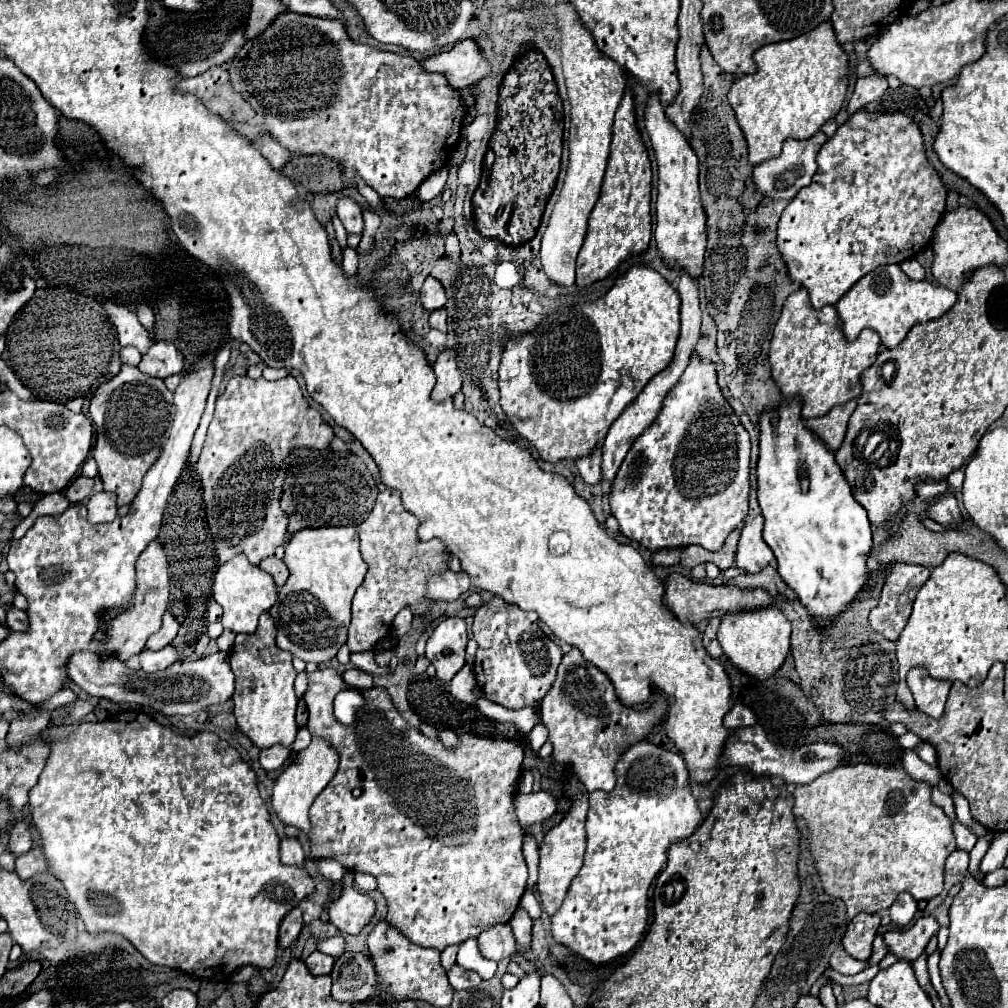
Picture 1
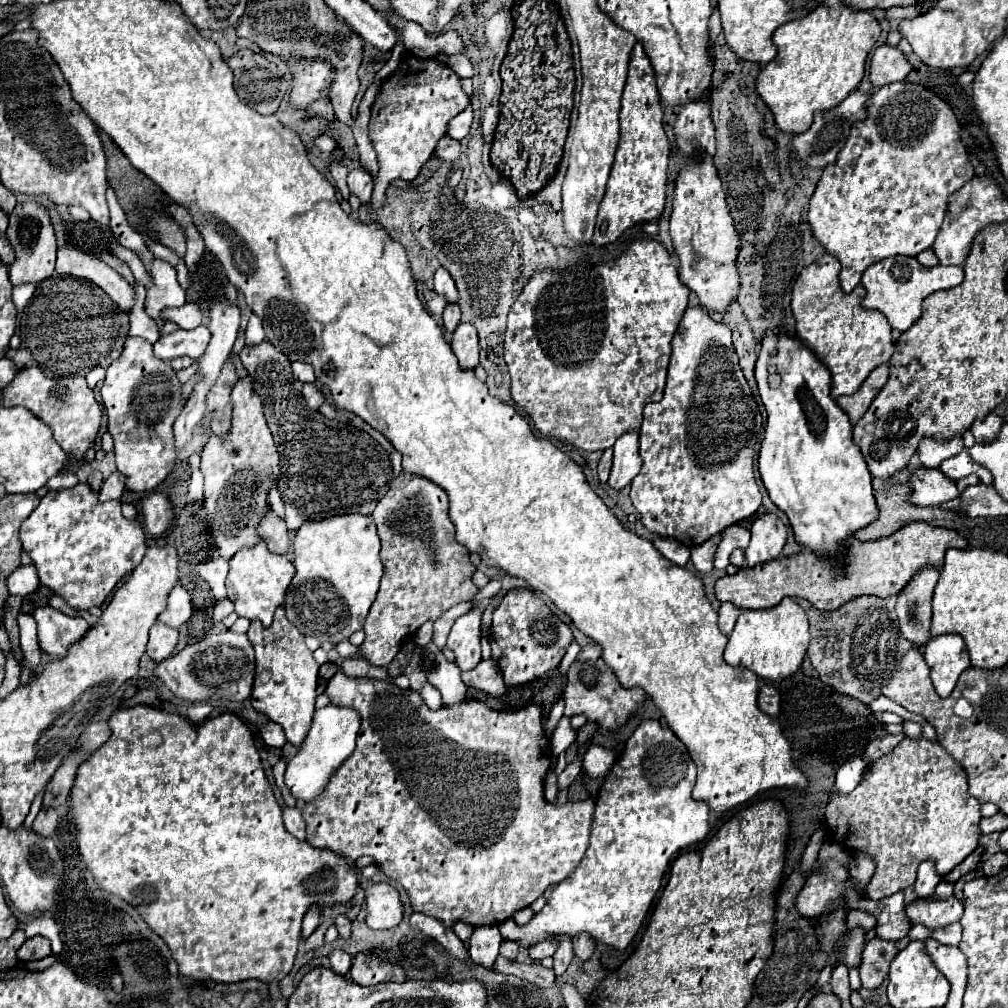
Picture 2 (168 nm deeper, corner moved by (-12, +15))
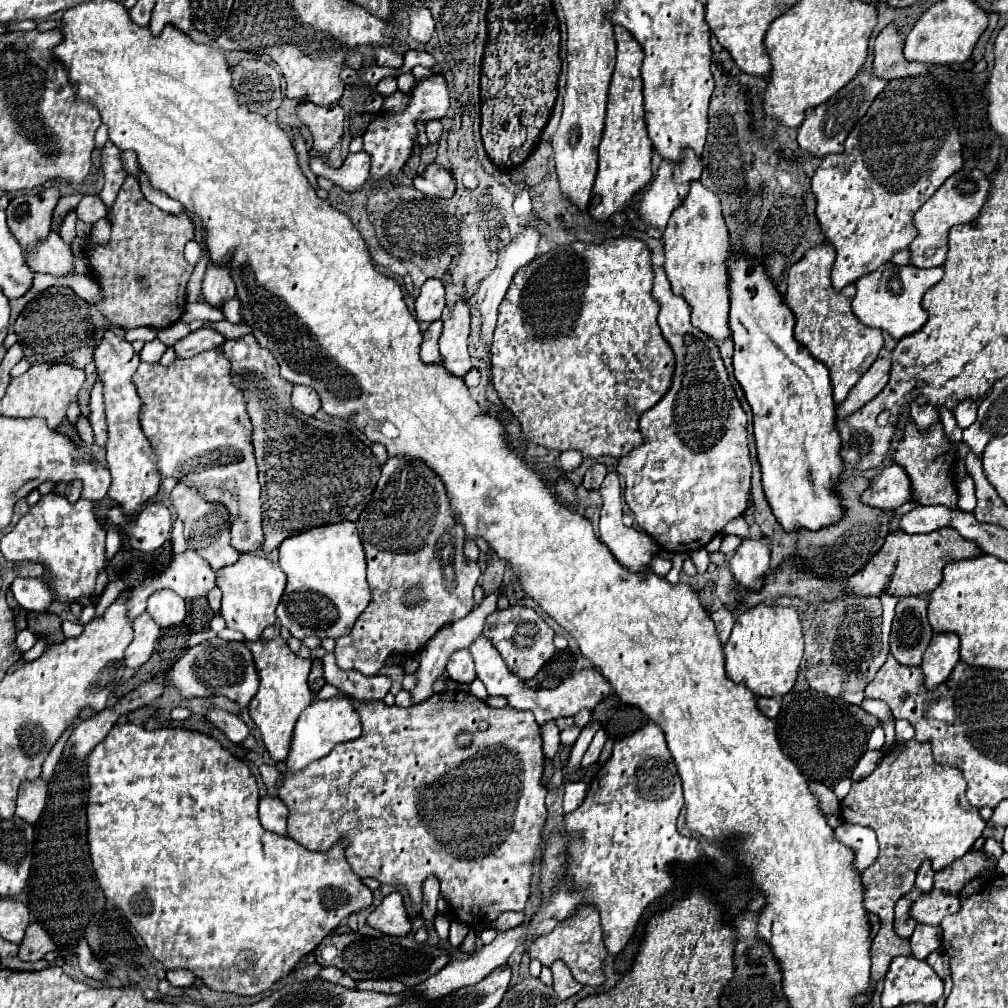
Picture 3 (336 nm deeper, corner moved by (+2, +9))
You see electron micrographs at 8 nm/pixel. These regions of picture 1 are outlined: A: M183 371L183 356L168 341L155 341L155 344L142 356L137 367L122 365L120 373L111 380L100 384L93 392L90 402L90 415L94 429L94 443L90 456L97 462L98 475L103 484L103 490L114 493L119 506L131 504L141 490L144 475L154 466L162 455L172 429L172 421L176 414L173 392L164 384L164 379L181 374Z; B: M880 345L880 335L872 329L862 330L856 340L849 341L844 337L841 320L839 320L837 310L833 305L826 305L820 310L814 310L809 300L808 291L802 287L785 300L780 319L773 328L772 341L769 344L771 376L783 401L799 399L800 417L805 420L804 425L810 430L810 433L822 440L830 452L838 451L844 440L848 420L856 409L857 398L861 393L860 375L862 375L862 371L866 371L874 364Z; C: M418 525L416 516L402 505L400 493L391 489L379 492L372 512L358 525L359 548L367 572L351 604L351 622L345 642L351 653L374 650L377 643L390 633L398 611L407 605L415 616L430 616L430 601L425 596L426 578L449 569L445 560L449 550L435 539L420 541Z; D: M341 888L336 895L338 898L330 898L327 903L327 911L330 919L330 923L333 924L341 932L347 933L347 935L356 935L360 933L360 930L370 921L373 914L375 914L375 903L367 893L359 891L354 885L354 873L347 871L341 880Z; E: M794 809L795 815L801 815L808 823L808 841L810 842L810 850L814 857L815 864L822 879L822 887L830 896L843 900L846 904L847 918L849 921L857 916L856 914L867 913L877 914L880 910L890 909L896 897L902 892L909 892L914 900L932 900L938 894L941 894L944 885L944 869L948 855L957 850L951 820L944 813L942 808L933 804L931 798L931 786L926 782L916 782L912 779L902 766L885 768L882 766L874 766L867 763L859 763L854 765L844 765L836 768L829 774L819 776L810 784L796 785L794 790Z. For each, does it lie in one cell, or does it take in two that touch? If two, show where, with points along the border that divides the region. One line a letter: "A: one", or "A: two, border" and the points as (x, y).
A: two, border (136, 367), (147, 375), (158, 377), (162, 381)
B: two, border (856, 400), (850, 399), (844, 403), (839, 403), (823, 415), (810, 417), (805, 420)
C: one
D: one
E: one

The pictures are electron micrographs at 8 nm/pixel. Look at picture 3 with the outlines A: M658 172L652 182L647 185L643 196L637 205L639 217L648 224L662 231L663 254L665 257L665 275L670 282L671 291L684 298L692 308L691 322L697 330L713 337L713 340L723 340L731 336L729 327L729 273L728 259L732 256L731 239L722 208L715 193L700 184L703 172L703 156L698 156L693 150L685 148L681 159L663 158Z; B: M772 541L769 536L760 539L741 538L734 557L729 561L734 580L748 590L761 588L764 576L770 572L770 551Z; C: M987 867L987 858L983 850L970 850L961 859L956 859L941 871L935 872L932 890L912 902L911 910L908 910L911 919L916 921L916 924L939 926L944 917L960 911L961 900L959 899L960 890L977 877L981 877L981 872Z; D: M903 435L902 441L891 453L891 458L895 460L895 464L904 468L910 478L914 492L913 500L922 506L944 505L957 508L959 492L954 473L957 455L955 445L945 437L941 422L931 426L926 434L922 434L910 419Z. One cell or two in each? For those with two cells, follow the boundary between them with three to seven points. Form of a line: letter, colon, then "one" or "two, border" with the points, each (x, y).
A: two, border (698, 180), (695, 179), (690, 184), (685, 196), (669, 214), (666, 226), (661, 230)
B: one
C: one
D: one

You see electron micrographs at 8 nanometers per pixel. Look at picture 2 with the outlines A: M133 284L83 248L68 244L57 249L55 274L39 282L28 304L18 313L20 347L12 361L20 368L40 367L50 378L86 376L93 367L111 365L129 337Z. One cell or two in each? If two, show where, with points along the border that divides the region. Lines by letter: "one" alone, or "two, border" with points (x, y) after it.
A: two, border (55, 274), (69, 274), (86, 278), (99, 286), (124, 311), (128, 312)

